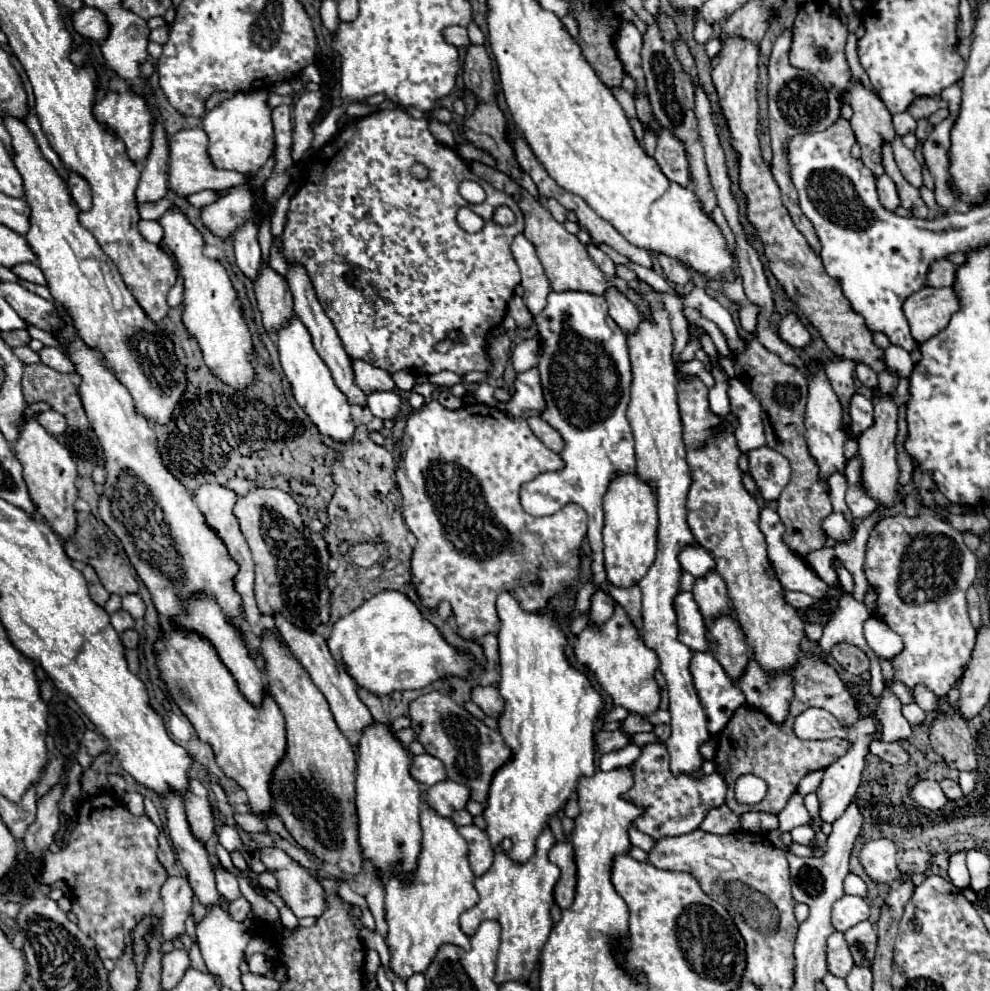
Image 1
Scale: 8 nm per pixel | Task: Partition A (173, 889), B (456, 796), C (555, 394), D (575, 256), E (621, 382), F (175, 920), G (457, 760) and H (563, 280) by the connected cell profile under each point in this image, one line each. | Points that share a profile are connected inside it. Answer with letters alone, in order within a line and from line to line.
A F
B
C E
D H
G

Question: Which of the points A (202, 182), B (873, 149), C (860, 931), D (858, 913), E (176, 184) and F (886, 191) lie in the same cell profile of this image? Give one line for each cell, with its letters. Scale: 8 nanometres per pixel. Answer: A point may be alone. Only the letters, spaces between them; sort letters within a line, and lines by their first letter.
A E
B
C
D
F

